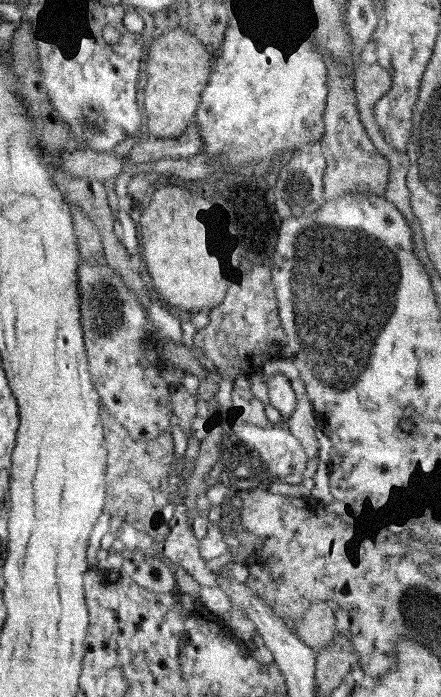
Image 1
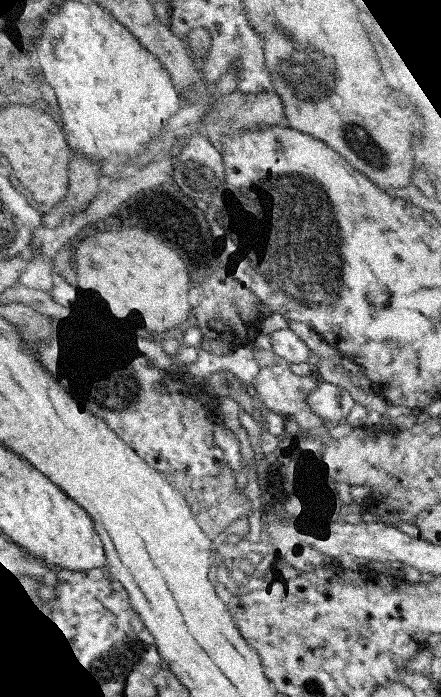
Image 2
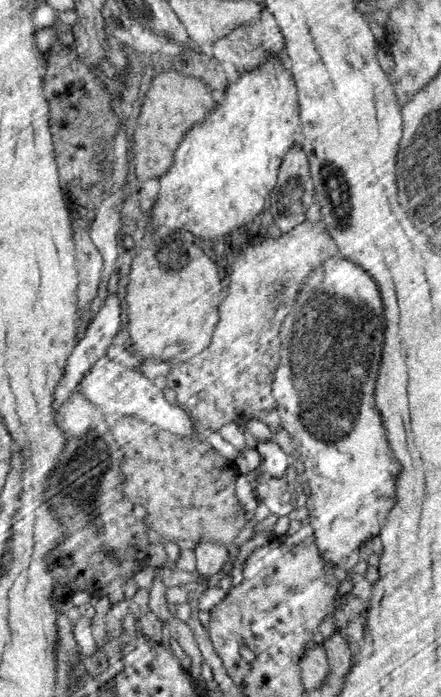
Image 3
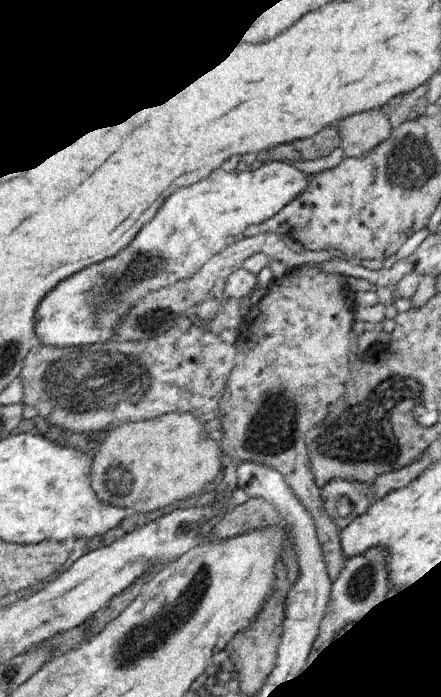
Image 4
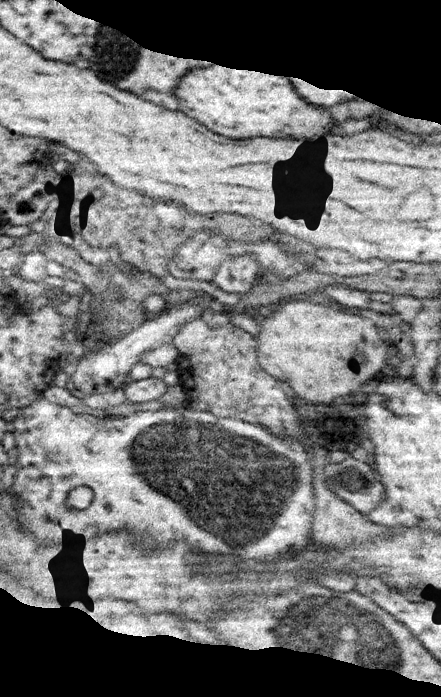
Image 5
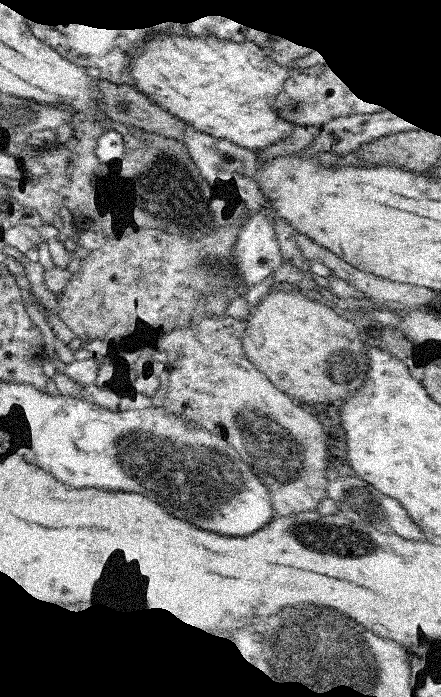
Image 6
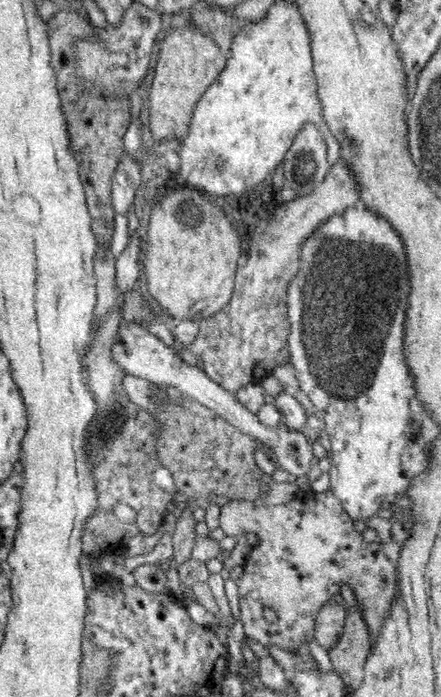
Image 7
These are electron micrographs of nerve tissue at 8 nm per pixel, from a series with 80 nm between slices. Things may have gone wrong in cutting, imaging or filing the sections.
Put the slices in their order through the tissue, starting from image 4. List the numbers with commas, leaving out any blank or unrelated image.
4, 6, 3, 7, 5, 1, 2

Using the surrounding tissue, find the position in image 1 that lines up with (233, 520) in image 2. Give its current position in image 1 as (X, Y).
(136, 498)

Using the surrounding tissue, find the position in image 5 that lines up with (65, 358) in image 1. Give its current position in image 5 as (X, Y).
(266, 199)

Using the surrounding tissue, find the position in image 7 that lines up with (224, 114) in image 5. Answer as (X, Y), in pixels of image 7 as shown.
(2, 418)

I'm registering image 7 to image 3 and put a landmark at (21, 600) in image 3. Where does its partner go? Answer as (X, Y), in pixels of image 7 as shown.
(43, 565)

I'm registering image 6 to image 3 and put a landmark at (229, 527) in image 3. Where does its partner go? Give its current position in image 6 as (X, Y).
(76, 315)

